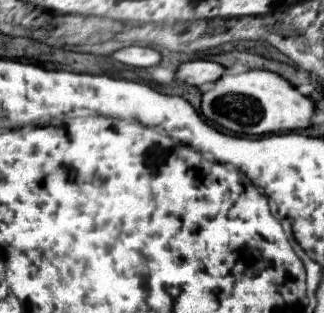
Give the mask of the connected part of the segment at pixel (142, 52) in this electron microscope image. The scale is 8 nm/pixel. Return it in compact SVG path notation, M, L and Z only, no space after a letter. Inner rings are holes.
M128 46L128 48L120 48L116 52L110 54L112 60L128 64L128 66L138 66L138 68L148 68L148 66L156 66L160 62L160 54L152 48L140 48L140 46Z

